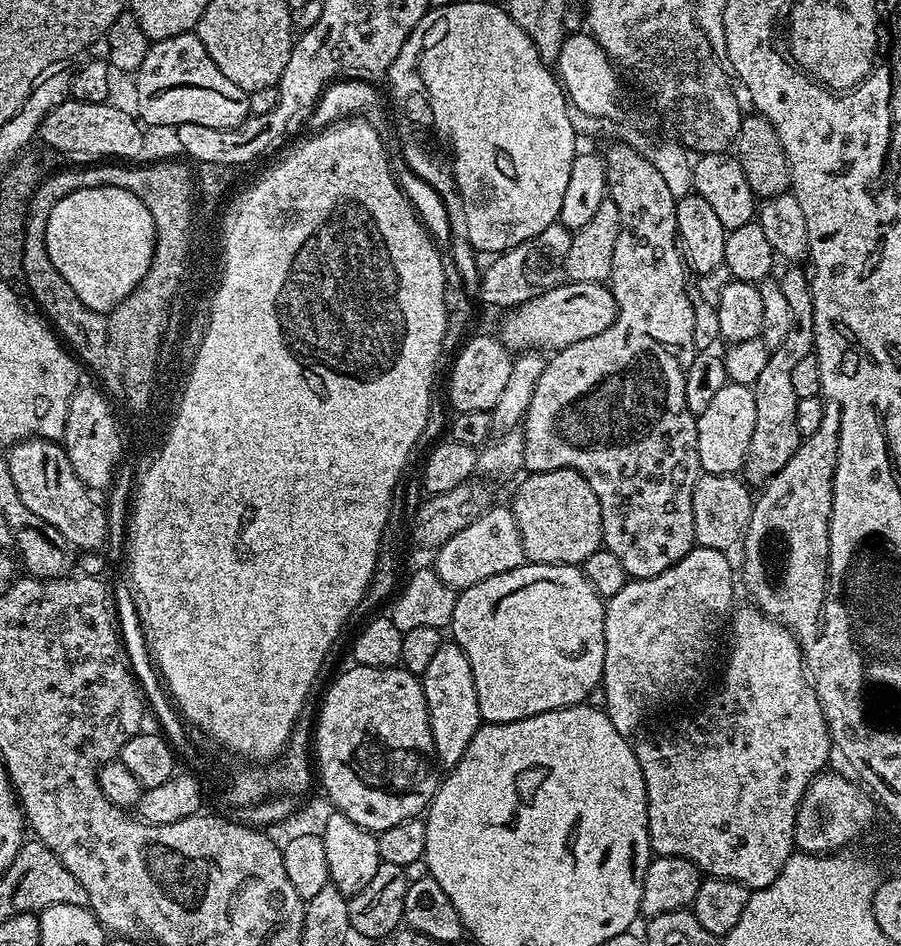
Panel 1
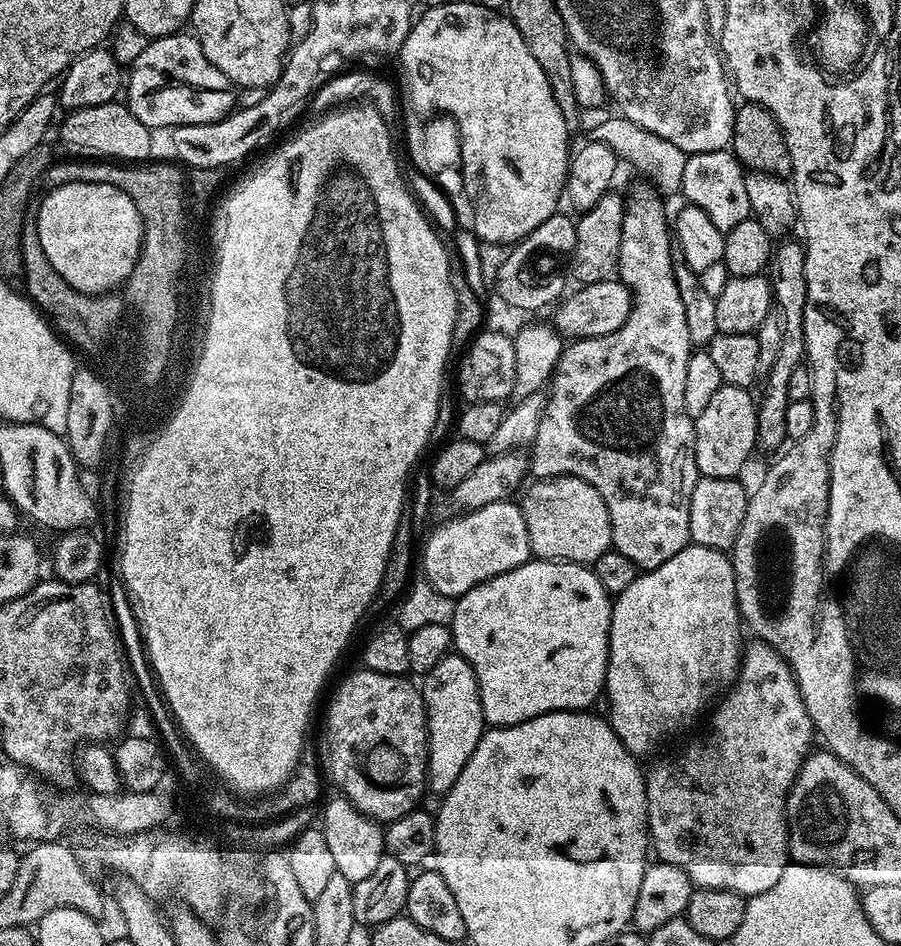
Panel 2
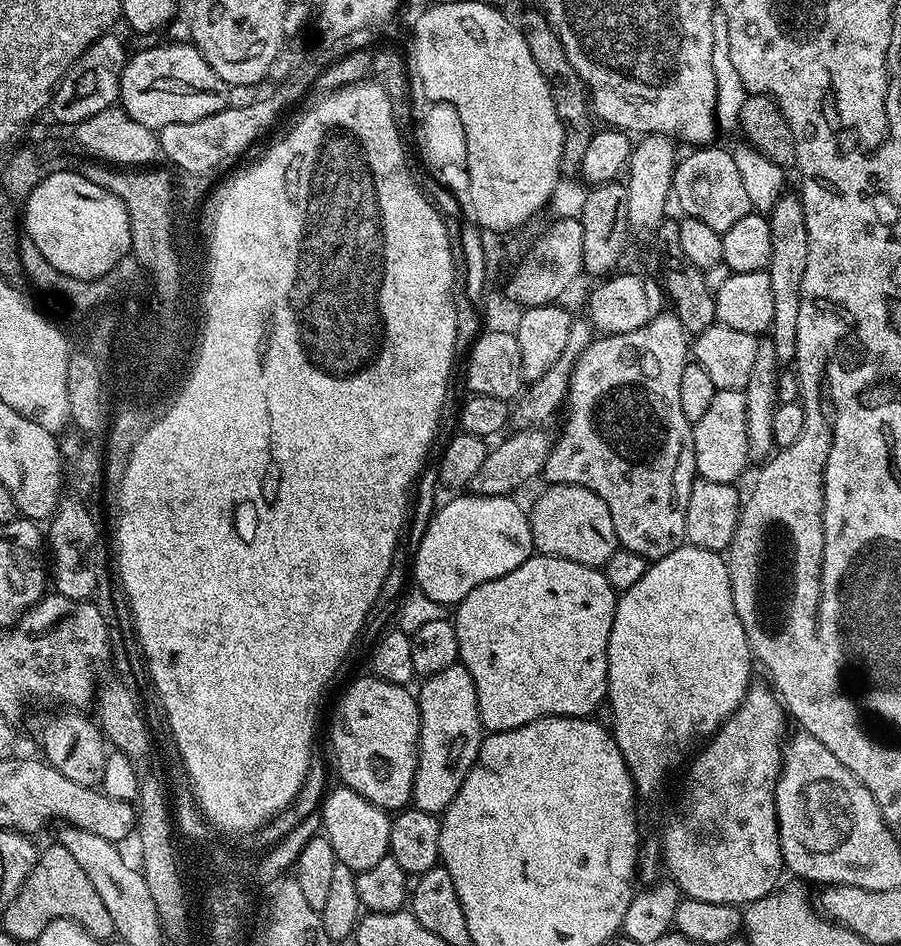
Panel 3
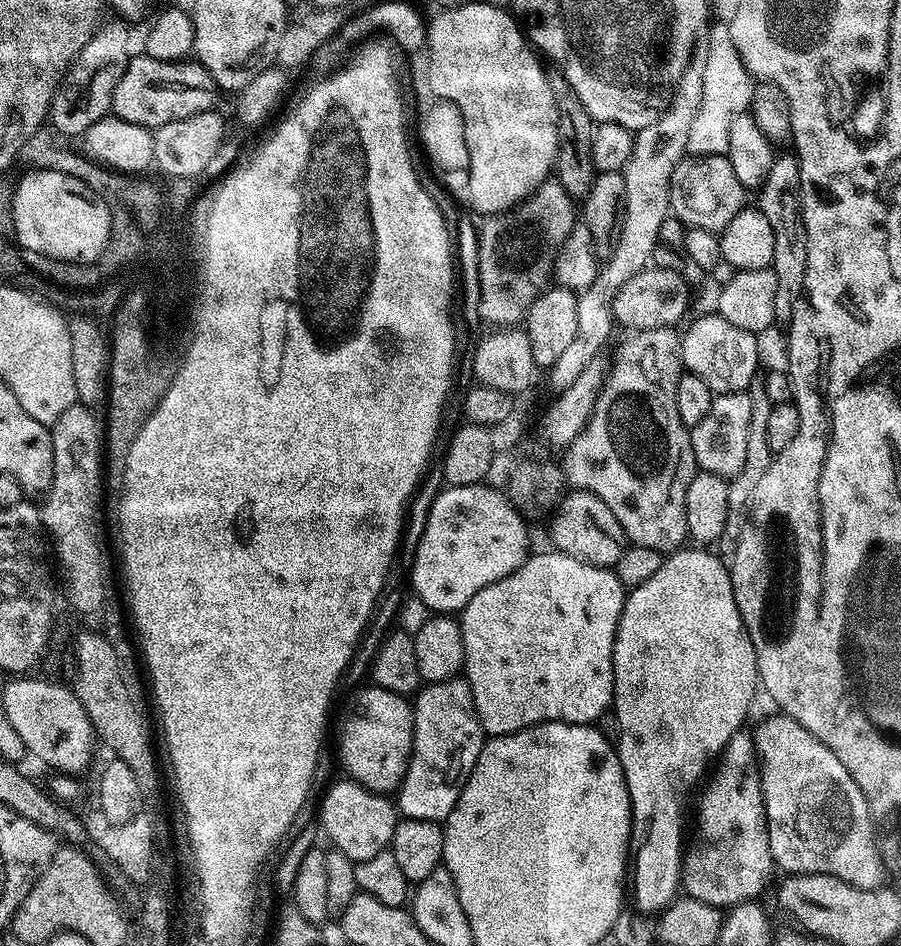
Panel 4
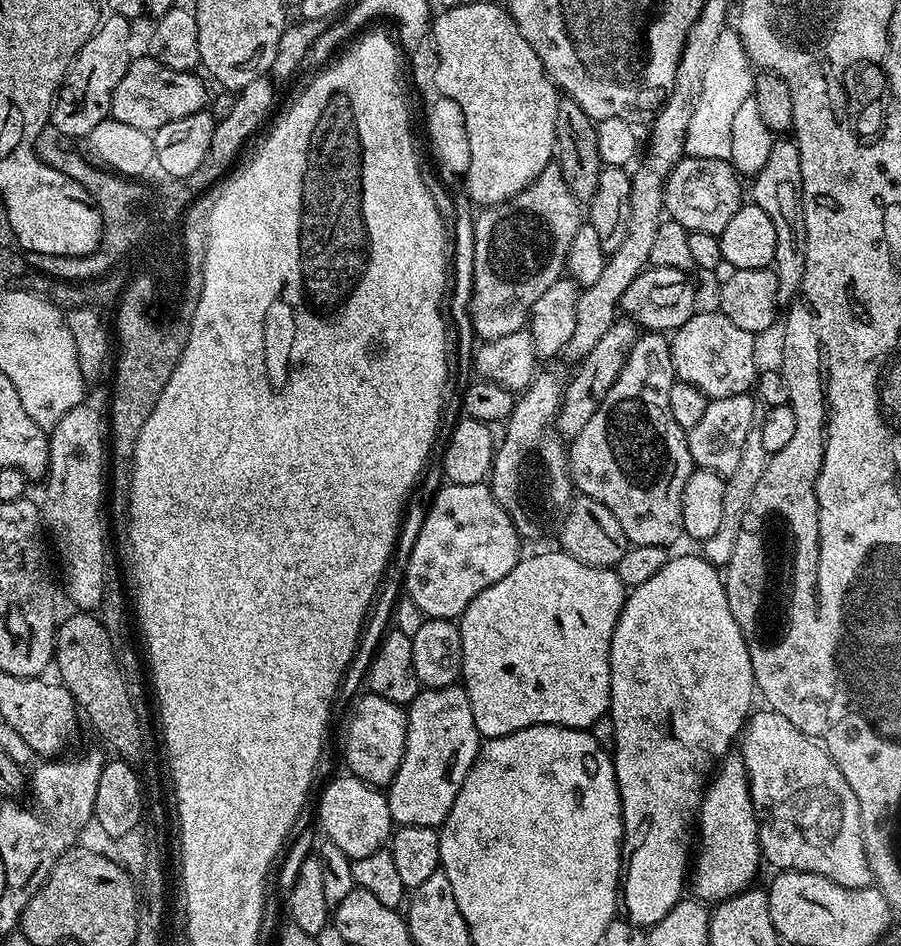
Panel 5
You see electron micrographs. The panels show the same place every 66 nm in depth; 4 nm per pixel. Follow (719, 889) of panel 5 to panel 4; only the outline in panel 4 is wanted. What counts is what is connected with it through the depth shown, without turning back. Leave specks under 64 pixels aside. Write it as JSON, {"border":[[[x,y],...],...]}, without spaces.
{"border":[[[741,730],[733,736],[722,753],[724,764],[717,763],[716,773],[714,768],[707,777],[708,785],[700,796],[700,809],[696,812],[696,828],[700,833],[689,844],[687,841],[686,851],[682,856],[683,891],[698,902],[706,902],[721,910],[760,898],[756,896],[763,894],[764,887],[771,882],[772,872],[774,873],[768,841],[768,819],[764,813],[764,795],[760,785],[760,764],[754,762],[758,755],[753,737],[746,733],[747,731]]]}

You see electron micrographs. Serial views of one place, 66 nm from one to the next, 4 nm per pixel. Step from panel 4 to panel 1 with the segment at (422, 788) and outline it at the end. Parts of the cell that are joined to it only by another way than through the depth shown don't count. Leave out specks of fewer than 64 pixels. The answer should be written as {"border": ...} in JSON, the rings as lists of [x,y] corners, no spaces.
{"border":[[[442,642],[430,661],[430,666],[422,674],[424,697],[428,707],[430,730],[434,734],[436,759],[445,769],[452,769],[466,754],[470,738],[479,730],[482,723],[478,710],[478,694],[474,690],[474,674],[466,654],[455,642]]]}

